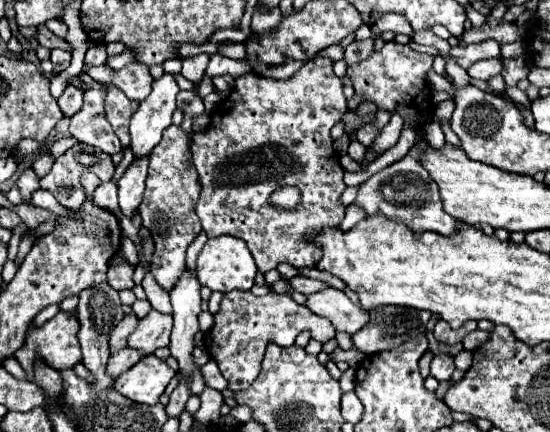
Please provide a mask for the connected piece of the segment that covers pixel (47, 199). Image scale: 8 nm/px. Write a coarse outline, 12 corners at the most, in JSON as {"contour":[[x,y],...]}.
{"contour":[[46,190],[34,192],[30,204],[66,216],[62,206]]}

